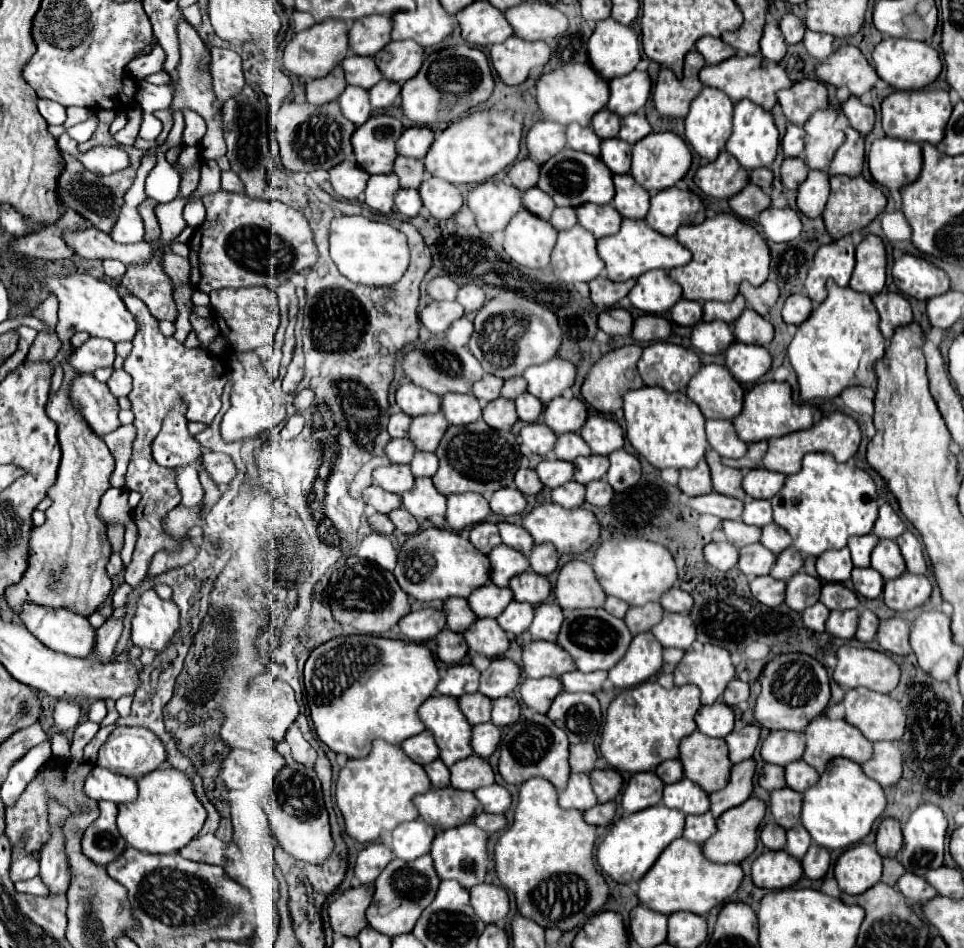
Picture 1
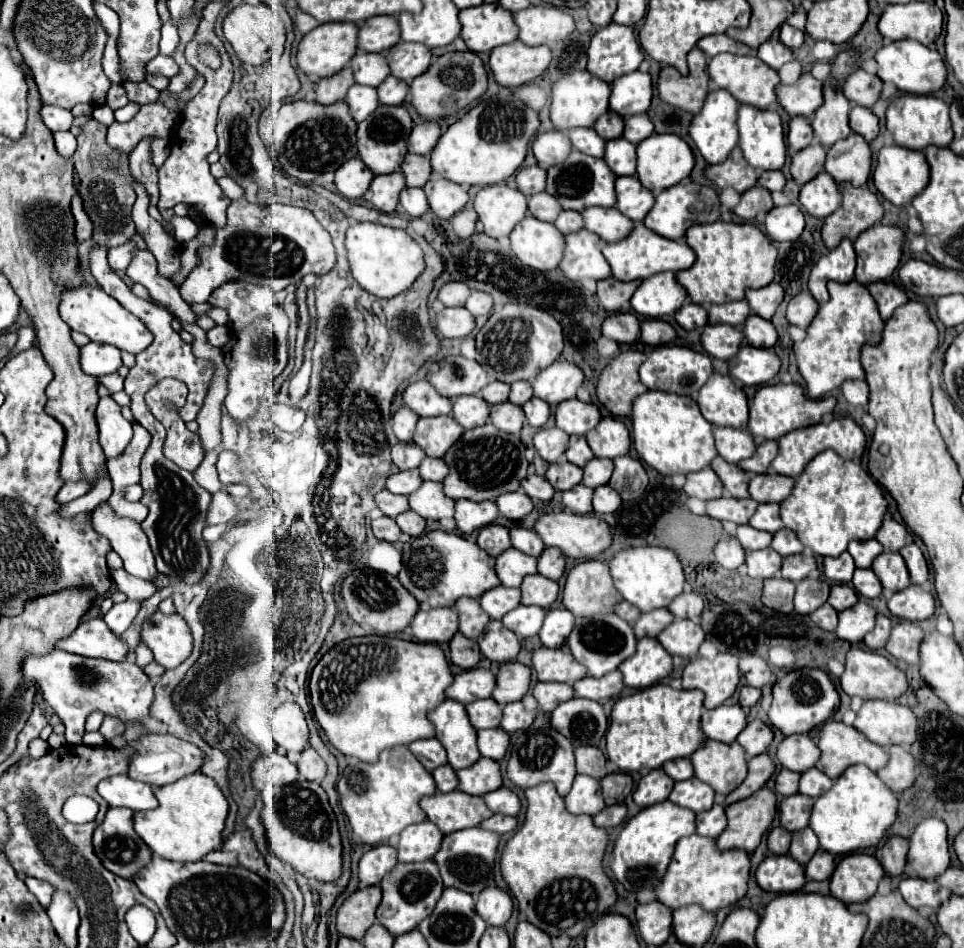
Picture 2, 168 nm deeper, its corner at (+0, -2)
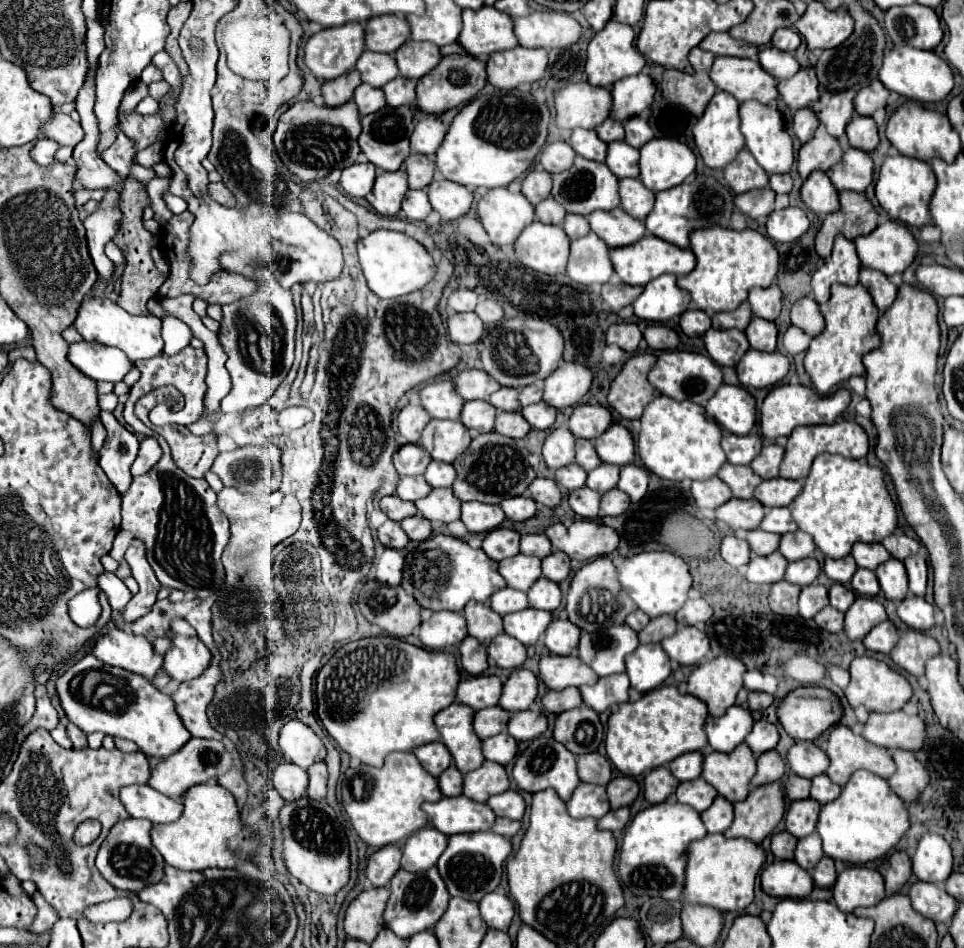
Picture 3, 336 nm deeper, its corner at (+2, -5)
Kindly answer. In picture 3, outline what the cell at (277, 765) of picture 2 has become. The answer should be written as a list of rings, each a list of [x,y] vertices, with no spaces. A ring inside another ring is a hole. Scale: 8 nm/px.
[[[279,764],[273,780],[275,780],[275,788],[281,794],[281,798],[287,802],[293,802],[307,794],[309,772],[299,768],[297,764]]]

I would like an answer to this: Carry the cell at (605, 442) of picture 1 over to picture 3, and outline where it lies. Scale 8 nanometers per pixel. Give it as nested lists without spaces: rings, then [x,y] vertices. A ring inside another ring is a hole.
[[[611,424],[605,434],[595,438],[597,454],[603,462],[625,466],[635,460],[635,442],[631,432],[621,424]]]

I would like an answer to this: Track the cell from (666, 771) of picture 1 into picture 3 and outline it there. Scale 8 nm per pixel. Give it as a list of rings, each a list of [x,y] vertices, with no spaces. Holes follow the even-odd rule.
[[[703,752],[681,754],[673,762],[669,762],[669,770],[677,780],[695,780],[703,772]]]

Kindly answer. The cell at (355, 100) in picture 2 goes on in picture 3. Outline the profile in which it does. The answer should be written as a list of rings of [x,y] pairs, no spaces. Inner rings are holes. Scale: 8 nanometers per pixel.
[[[361,84],[355,90],[353,100],[357,102],[361,116],[373,114],[373,112],[377,112],[377,110],[381,110],[385,106],[385,94],[381,92],[381,88],[373,88],[369,84]]]

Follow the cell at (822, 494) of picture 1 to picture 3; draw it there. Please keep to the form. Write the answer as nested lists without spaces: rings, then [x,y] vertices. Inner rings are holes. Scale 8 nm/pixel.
[[[821,454],[811,466],[809,476],[805,478],[805,486],[797,500],[789,506],[793,520],[797,522],[799,530],[813,536],[817,548],[829,558],[843,558],[851,552],[855,542],[881,542],[885,536],[893,534],[897,528],[897,508],[885,484],[885,474],[881,468],[869,466],[867,462],[849,460],[837,454]]]

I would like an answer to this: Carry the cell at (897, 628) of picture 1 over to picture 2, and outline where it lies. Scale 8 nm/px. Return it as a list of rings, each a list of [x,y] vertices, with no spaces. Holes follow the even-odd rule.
[[[899,621],[893,625],[885,649],[909,665],[919,663],[919,643],[923,639],[923,629],[911,621]]]

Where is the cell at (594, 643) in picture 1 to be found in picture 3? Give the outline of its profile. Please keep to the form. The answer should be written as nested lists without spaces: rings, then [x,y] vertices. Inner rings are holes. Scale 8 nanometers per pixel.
[[[627,624],[583,634],[577,656],[599,676],[625,672],[625,656],[639,646],[637,632]]]

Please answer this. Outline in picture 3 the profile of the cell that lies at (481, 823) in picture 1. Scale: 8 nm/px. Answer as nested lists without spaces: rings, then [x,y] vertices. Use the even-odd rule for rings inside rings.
[[[497,818],[497,822],[493,824],[493,832],[505,838],[513,838],[519,832],[519,828],[521,828],[521,822],[515,822],[509,818]]]

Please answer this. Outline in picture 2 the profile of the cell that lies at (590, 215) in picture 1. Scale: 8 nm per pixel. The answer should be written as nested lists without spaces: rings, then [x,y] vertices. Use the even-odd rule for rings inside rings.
[[[587,207],[581,215],[585,221],[585,229],[599,235],[607,243],[625,239],[635,225],[631,219],[627,219],[623,213],[619,213],[615,207],[609,207],[609,209]]]

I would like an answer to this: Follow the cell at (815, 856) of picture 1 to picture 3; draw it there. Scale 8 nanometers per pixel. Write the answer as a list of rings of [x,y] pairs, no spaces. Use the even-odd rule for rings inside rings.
[[[829,856],[821,858],[821,862],[817,864],[817,868],[813,872],[813,880],[821,888],[833,888],[835,880],[837,880],[837,866],[835,866],[833,858],[829,858]]]

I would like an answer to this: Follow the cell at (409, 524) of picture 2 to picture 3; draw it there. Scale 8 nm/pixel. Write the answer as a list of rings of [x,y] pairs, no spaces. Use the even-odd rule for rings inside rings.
[[[415,514],[415,516],[411,516],[411,518],[401,520],[401,528],[403,528],[405,534],[407,534],[411,540],[415,540],[415,542],[427,540],[427,538],[433,534],[431,522],[425,520],[421,514]]]

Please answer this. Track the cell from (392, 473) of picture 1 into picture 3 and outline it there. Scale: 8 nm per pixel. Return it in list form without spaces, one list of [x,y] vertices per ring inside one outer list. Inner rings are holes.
[[[403,476],[397,484],[397,496],[401,500],[409,500],[409,502],[415,502],[419,500],[421,496],[427,496],[433,488],[427,484],[427,480],[423,476]]]

